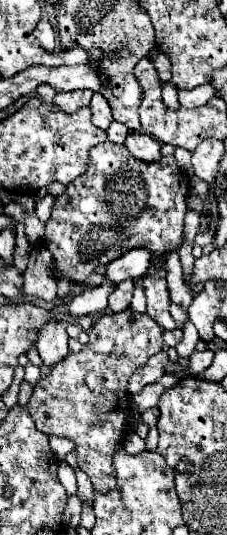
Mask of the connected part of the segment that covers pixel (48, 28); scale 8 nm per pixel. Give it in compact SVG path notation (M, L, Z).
M39 20L33 34L35 34L35 38L45 50L53 52L53 48L55 48L55 32L53 32L53 26L51 26L49 20Z

